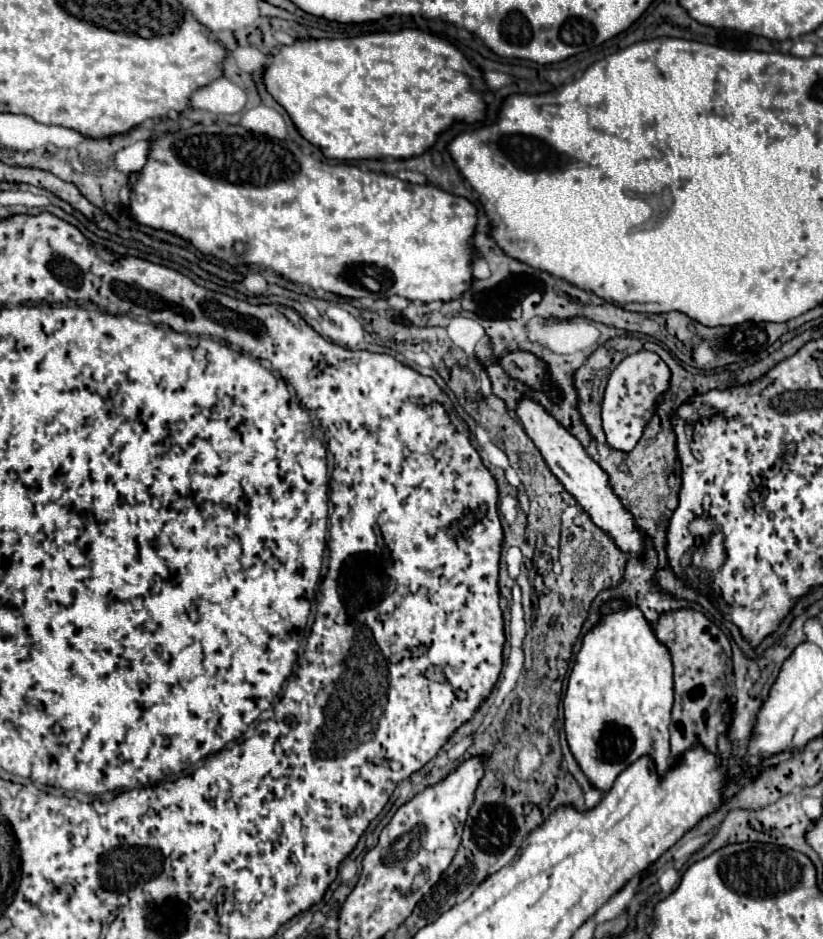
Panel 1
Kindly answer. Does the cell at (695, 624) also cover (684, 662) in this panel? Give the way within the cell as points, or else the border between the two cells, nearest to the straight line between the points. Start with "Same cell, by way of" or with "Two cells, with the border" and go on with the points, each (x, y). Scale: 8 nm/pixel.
Same cell, by way of (692, 653)

